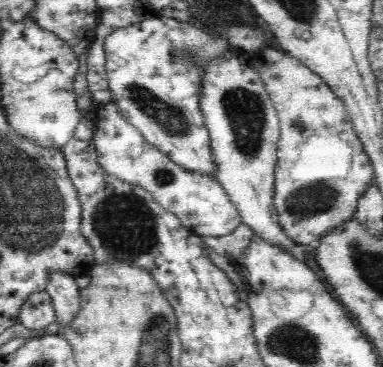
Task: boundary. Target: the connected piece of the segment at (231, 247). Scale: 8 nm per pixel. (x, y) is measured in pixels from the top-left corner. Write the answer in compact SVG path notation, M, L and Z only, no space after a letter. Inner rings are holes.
M241 222L233 233L221 237L201 236L202 242L207 247L212 247L219 255L223 255L233 263L249 246L255 237L255 232L247 224Z

